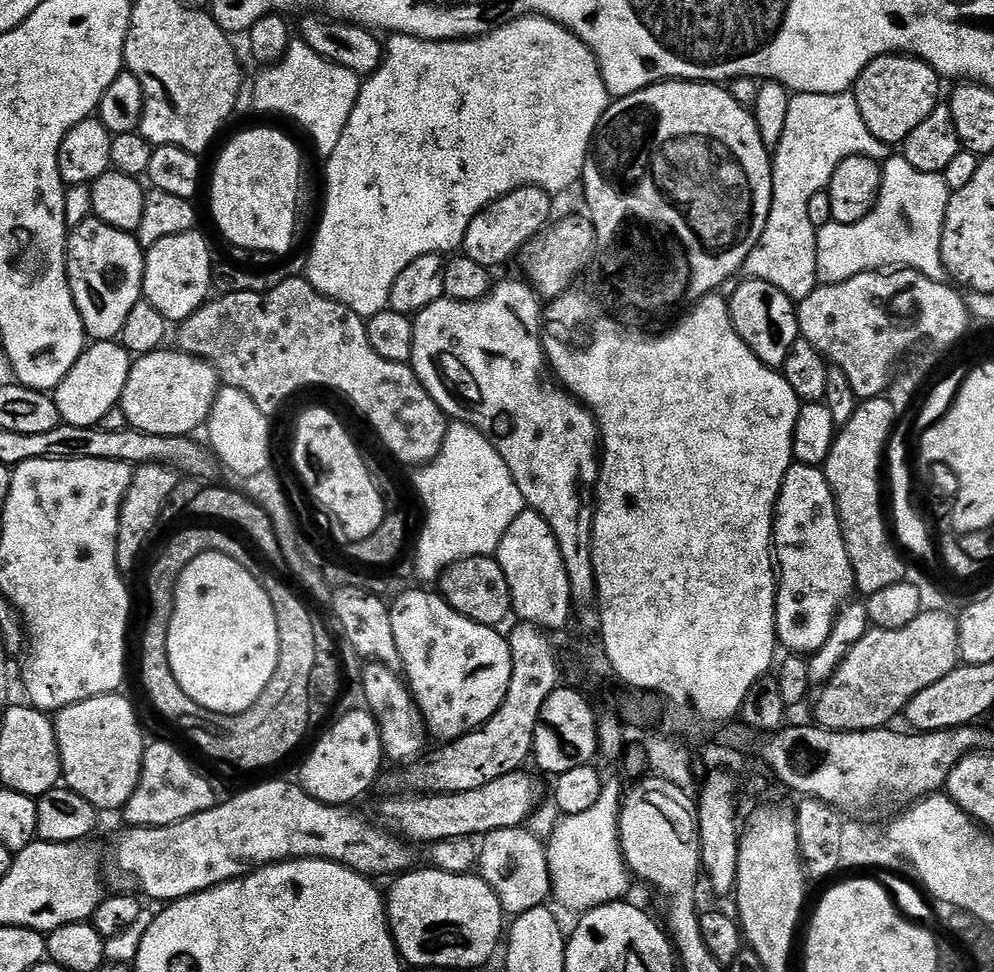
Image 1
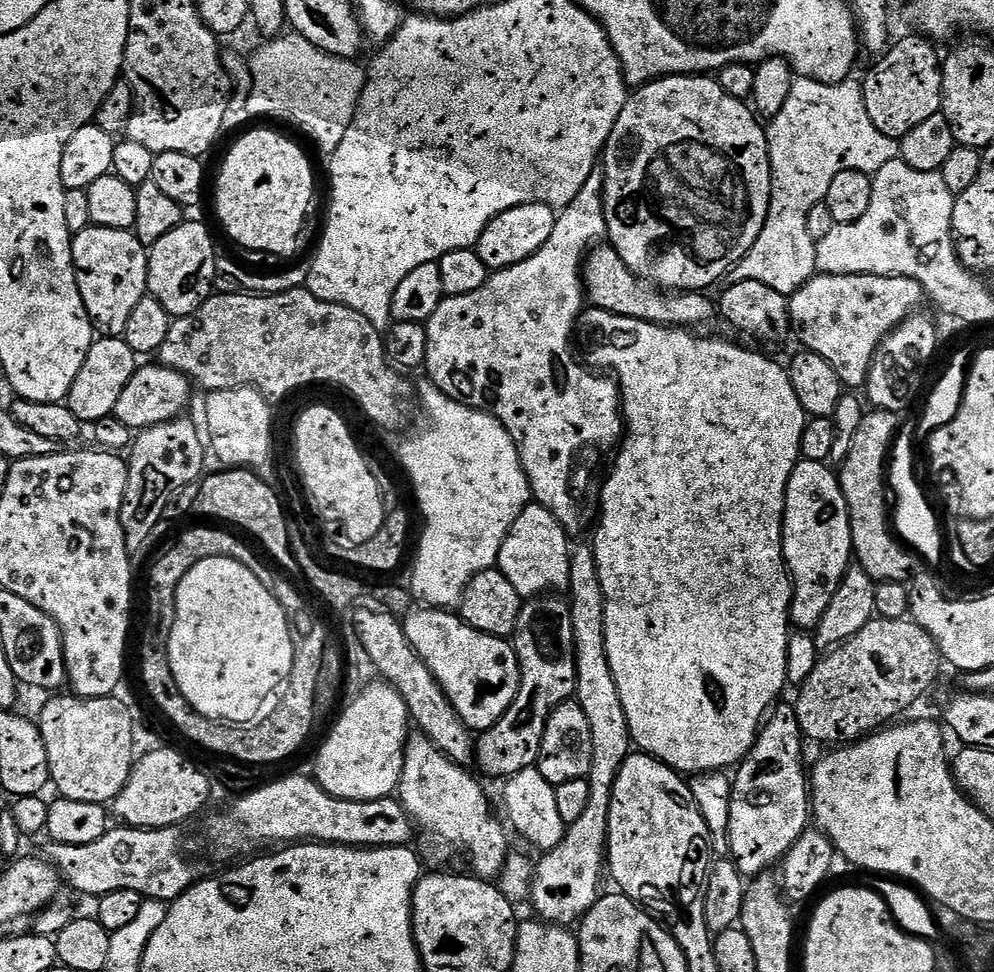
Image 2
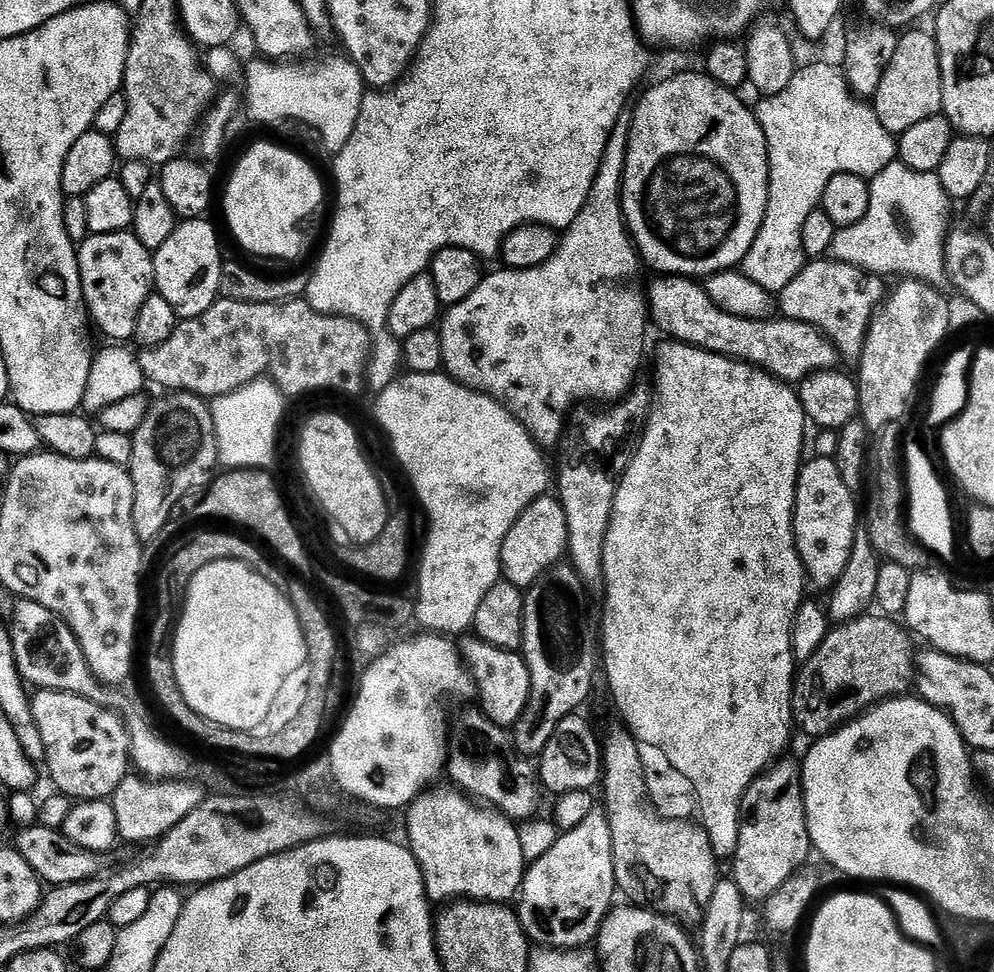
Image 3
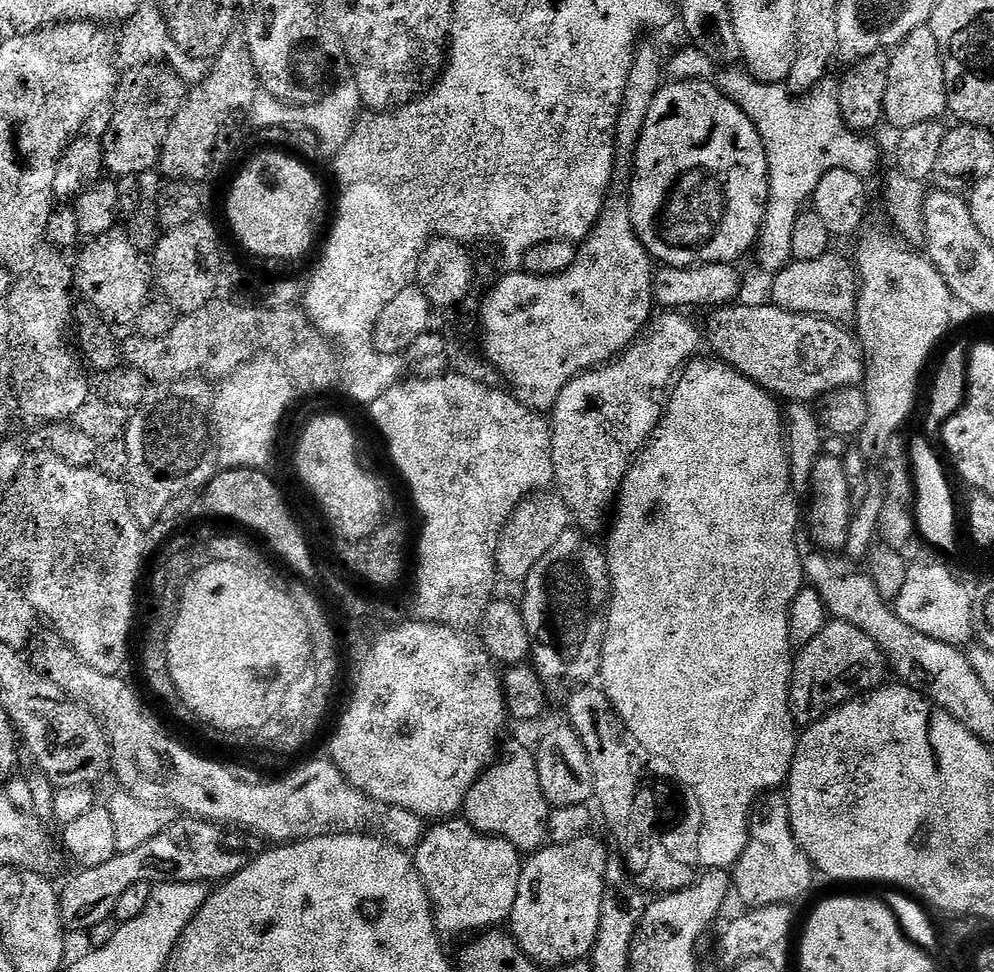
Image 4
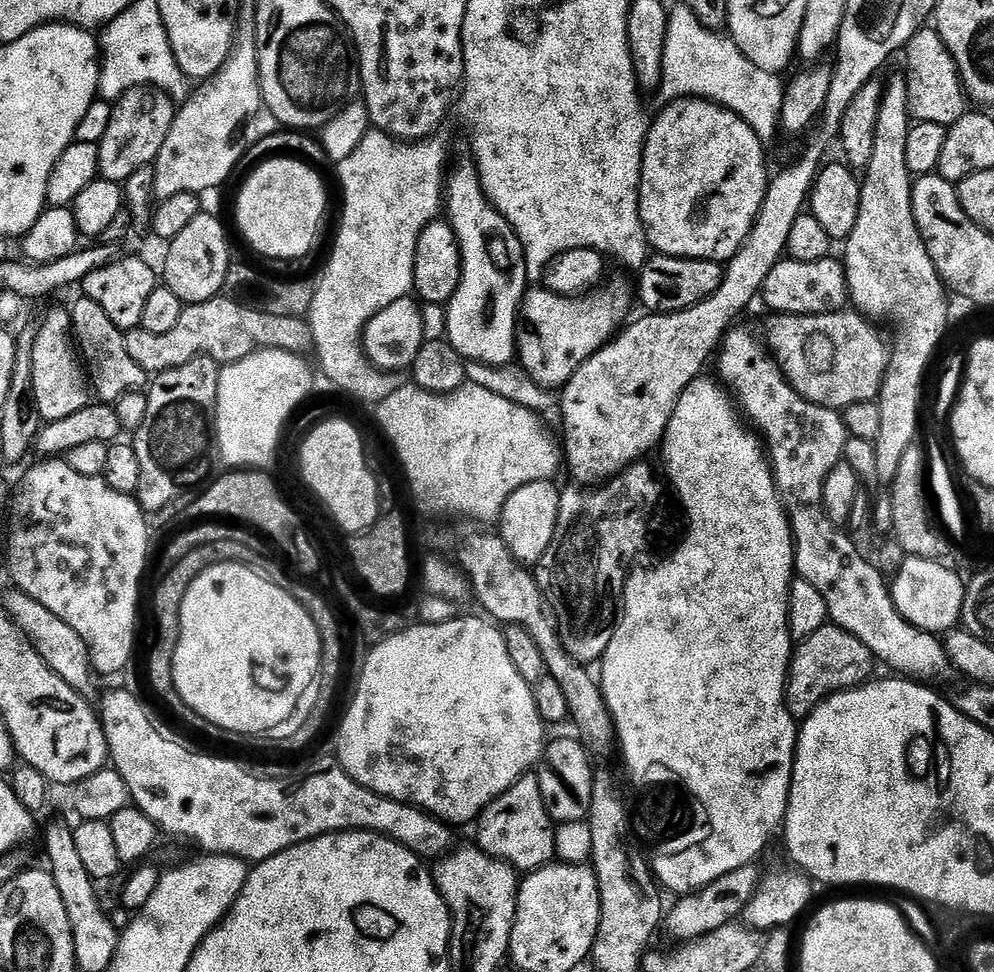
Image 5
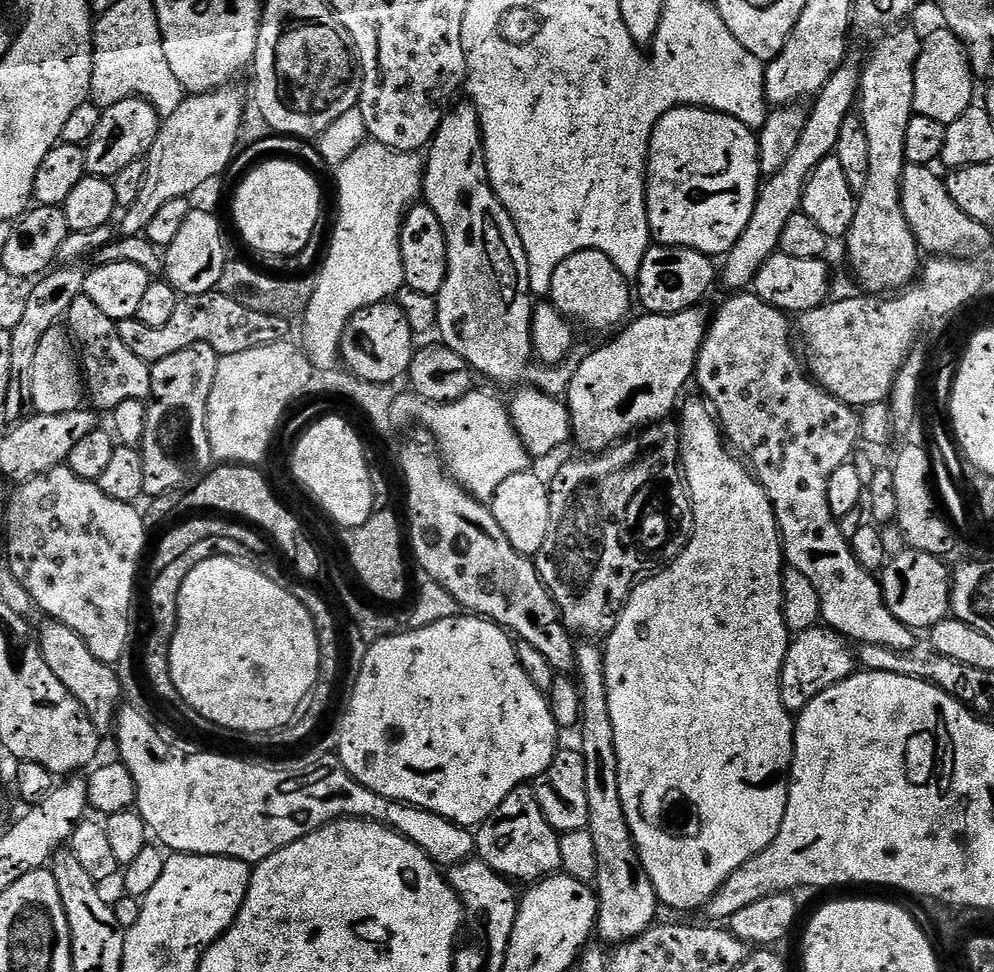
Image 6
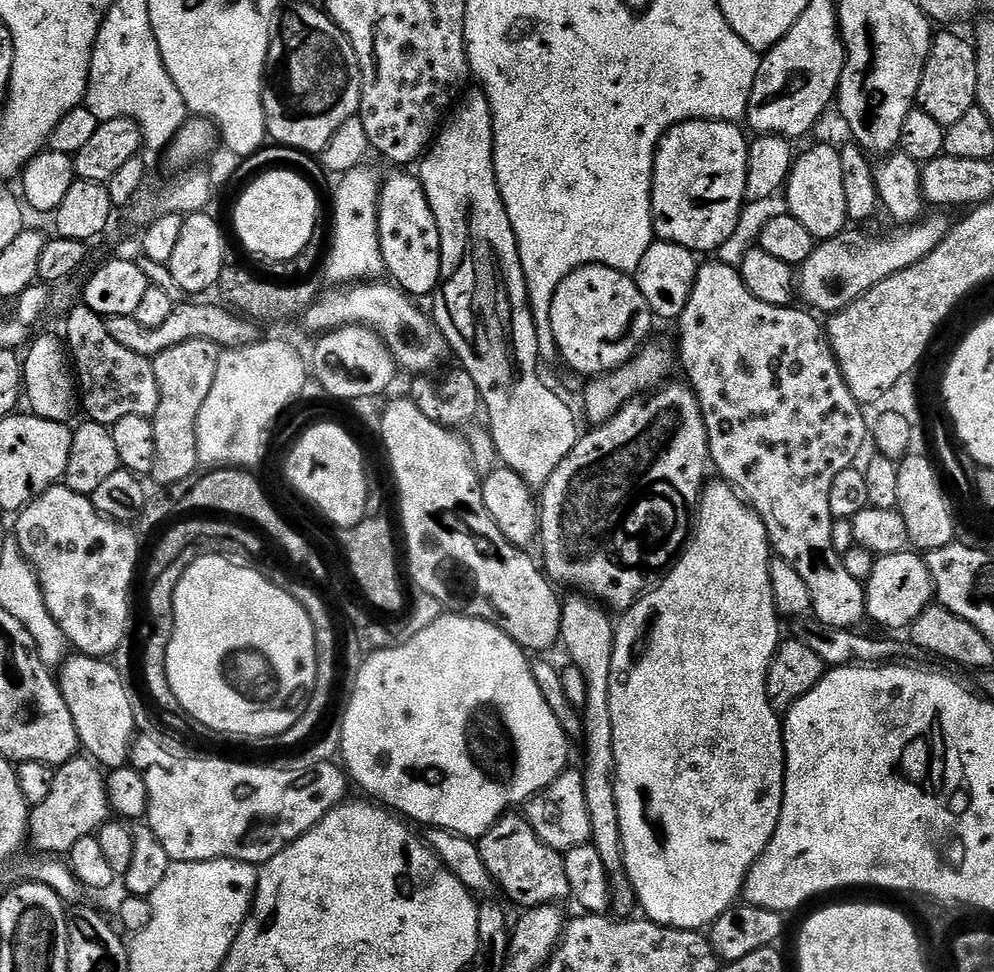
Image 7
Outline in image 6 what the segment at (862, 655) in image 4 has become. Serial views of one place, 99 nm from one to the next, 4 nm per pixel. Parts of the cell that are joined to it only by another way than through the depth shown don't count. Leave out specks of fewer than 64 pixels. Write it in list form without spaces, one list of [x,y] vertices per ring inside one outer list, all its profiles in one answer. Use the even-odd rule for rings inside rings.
[[[827,626],[795,633],[791,637],[780,675],[780,701],[785,710],[798,714],[811,700],[818,698],[818,694],[853,675],[857,671],[858,660],[851,647],[853,645],[845,637]]]

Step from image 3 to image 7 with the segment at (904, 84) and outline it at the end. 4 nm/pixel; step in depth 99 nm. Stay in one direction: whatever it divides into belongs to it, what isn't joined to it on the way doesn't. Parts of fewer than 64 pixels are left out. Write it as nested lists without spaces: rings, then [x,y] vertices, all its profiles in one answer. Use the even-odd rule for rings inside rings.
[[[944,36],[935,41],[932,46],[932,53],[928,56],[928,65],[924,68],[924,78],[920,83],[920,95],[918,97],[918,104],[923,111],[929,112],[931,116],[933,116],[939,124],[943,124],[945,126],[951,126],[954,124],[961,123],[967,119],[969,119],[970,113],[977,107],[978,101],[976,98],[976,91],[978,90],[978,66],[976,65],[976,45],[973,43],[971,39],[963,40],[960,36]]]

